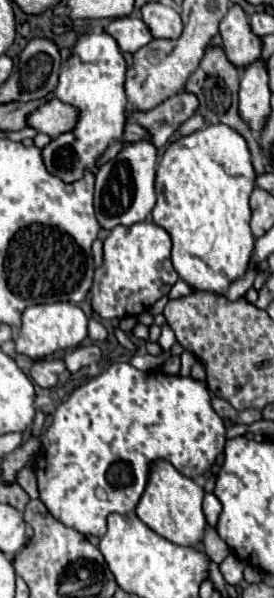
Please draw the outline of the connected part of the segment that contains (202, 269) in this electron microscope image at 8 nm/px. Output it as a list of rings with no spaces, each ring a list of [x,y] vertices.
[[[222,124],[180,136],[162,156],[156,170],[158,202],[152,216],[170,234],[174,270],[194,292],[224,296],[230,284],[246,274],[256,242],[250,232],[248,206],[254,178],[246,140]]]

